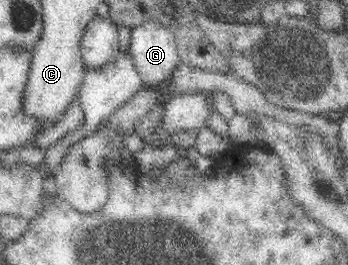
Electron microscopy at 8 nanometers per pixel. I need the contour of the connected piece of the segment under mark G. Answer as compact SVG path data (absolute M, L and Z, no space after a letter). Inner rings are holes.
M152 19L133 29L129 46L143 86L162 84L180 64L175 36Z

